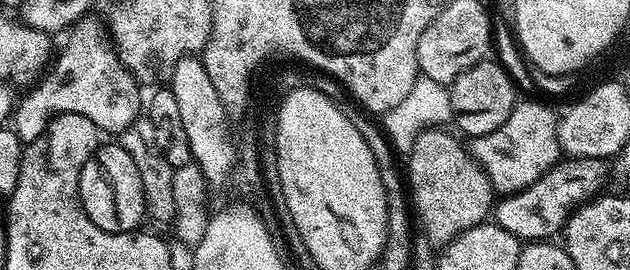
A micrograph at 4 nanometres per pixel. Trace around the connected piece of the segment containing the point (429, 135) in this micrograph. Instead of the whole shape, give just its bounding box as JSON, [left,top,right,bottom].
[406,127,494,247]

